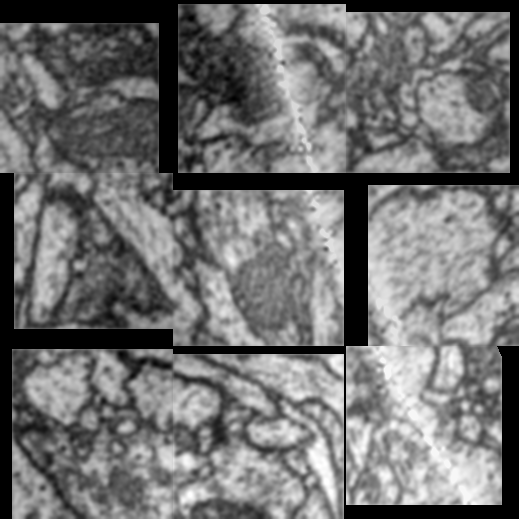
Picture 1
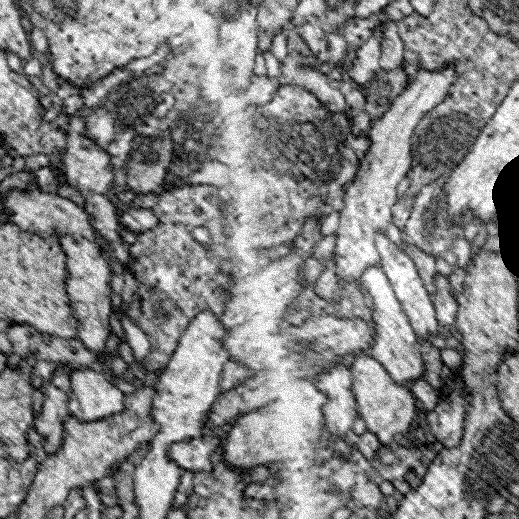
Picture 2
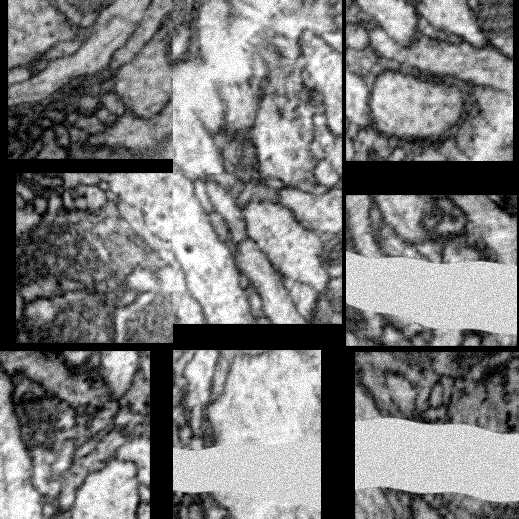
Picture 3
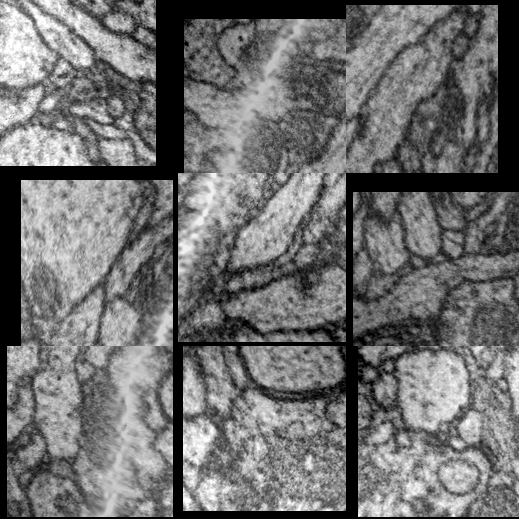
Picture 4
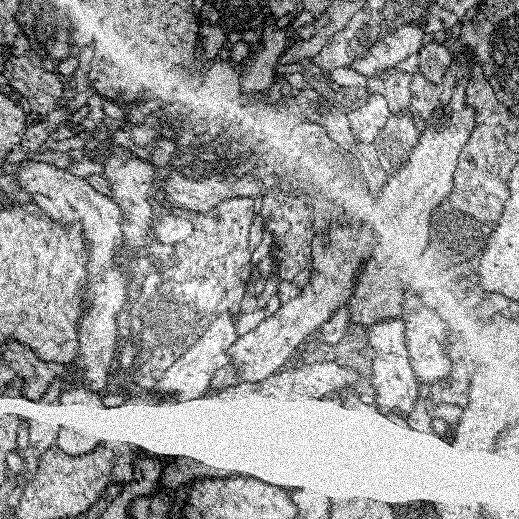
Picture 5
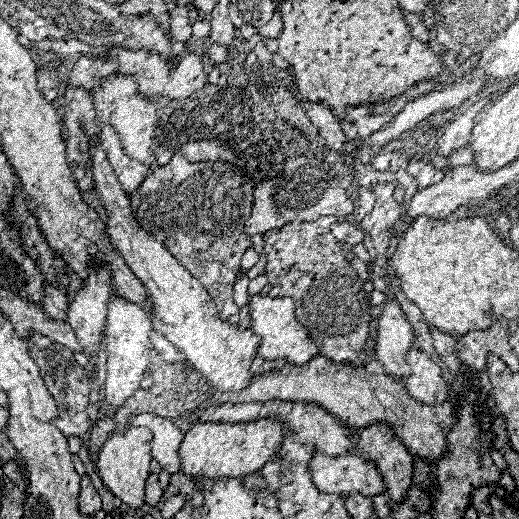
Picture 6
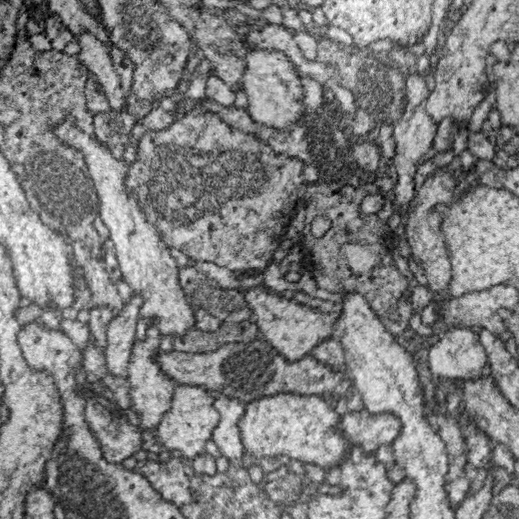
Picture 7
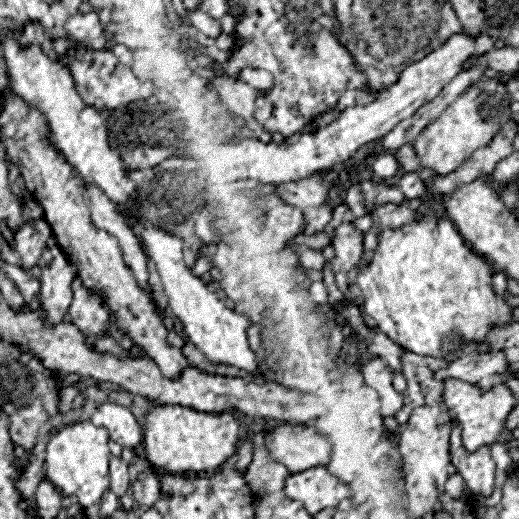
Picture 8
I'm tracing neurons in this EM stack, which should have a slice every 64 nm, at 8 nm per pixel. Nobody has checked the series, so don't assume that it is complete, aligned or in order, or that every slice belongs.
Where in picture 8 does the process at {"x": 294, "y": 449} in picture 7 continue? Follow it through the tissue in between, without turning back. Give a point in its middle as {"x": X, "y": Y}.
{"x": 177, "y": 438}

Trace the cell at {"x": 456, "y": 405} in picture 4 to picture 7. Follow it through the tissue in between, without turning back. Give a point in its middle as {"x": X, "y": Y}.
{"x": 188, "y": 425}

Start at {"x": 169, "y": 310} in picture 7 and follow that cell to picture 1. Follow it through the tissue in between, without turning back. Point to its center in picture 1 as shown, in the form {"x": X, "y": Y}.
{"x": 1, "y": 159}

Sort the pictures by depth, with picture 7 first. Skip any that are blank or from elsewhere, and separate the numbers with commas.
7, 2, 5, 1, 6, 3, 8, 4

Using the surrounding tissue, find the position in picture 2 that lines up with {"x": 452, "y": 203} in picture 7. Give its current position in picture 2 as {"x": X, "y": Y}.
{"x": 48, "y": 232}

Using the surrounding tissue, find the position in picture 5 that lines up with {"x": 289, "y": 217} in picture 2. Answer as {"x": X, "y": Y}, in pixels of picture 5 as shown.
{"x": 317, "y": 251}

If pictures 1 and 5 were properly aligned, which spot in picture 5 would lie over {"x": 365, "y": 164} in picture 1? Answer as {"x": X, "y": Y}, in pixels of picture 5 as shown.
{"x": 74, "y": 184}

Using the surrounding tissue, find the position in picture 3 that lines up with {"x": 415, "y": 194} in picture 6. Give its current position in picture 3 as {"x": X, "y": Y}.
{"x": 78, "y": 138}

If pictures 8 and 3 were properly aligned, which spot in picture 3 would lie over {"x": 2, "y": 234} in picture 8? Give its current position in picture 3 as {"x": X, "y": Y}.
{"x": 403, "y": 218}

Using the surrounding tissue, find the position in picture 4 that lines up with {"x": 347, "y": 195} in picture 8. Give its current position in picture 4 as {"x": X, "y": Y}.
{"x": 125, "y": 108}

